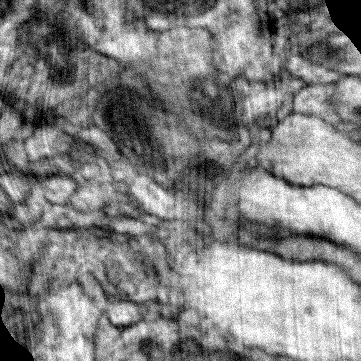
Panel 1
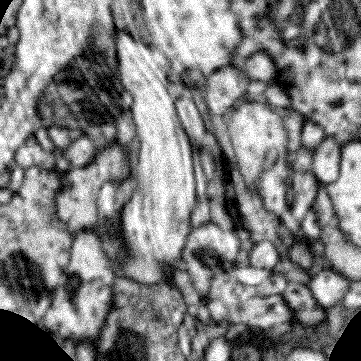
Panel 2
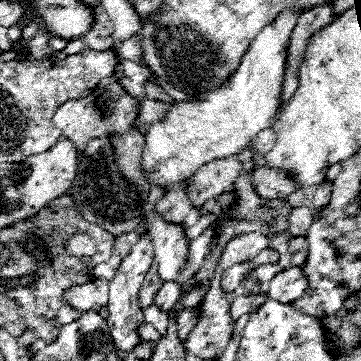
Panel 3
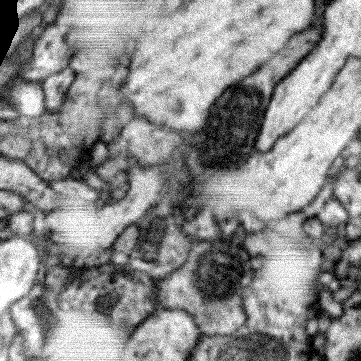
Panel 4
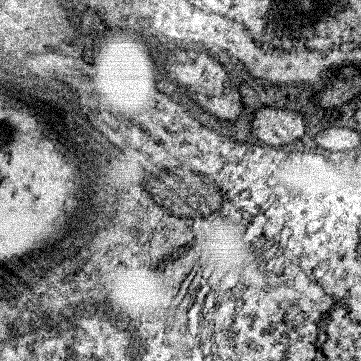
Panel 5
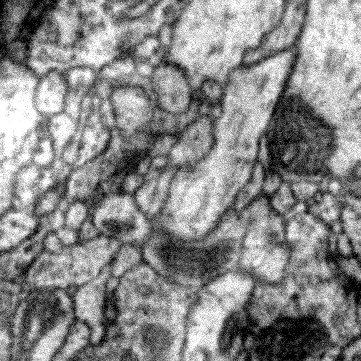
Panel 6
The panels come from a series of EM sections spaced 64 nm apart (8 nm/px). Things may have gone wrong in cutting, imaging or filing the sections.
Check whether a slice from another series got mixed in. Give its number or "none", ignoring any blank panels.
5

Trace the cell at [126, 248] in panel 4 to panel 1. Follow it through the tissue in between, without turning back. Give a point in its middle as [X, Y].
[95, 136]

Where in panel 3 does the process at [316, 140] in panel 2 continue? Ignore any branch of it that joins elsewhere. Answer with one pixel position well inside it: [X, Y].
[297, 248]

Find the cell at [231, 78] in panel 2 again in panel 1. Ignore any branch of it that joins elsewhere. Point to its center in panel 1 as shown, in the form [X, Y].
[182, 241]

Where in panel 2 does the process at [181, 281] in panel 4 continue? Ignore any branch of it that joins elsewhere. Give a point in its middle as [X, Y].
[76, 206]

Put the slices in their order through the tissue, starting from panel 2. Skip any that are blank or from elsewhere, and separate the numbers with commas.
2, 6, 3, 1, 4

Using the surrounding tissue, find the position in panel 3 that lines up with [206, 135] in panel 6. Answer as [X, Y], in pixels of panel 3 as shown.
[229, 159]

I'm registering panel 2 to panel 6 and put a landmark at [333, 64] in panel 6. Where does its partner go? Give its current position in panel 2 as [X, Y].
[74, 21]

